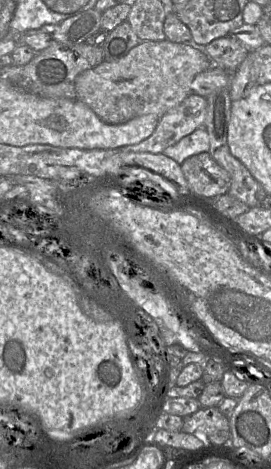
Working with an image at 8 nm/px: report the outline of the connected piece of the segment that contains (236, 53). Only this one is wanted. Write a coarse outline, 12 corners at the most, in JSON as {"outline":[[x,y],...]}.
{"outline":[[227,35],[207,44],[213,65],[235,72],[249,49]]}

